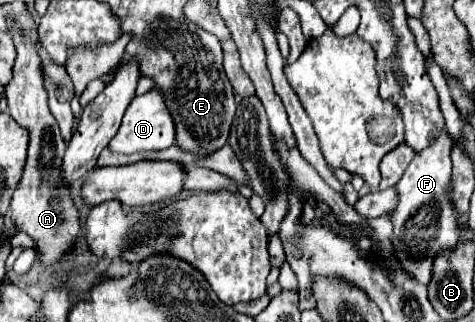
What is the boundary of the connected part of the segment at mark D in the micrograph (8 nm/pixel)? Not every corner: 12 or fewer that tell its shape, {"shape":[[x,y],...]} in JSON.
{"shape":[[160,91],[134,97],[108,147],[116,153],[174,145]]}

